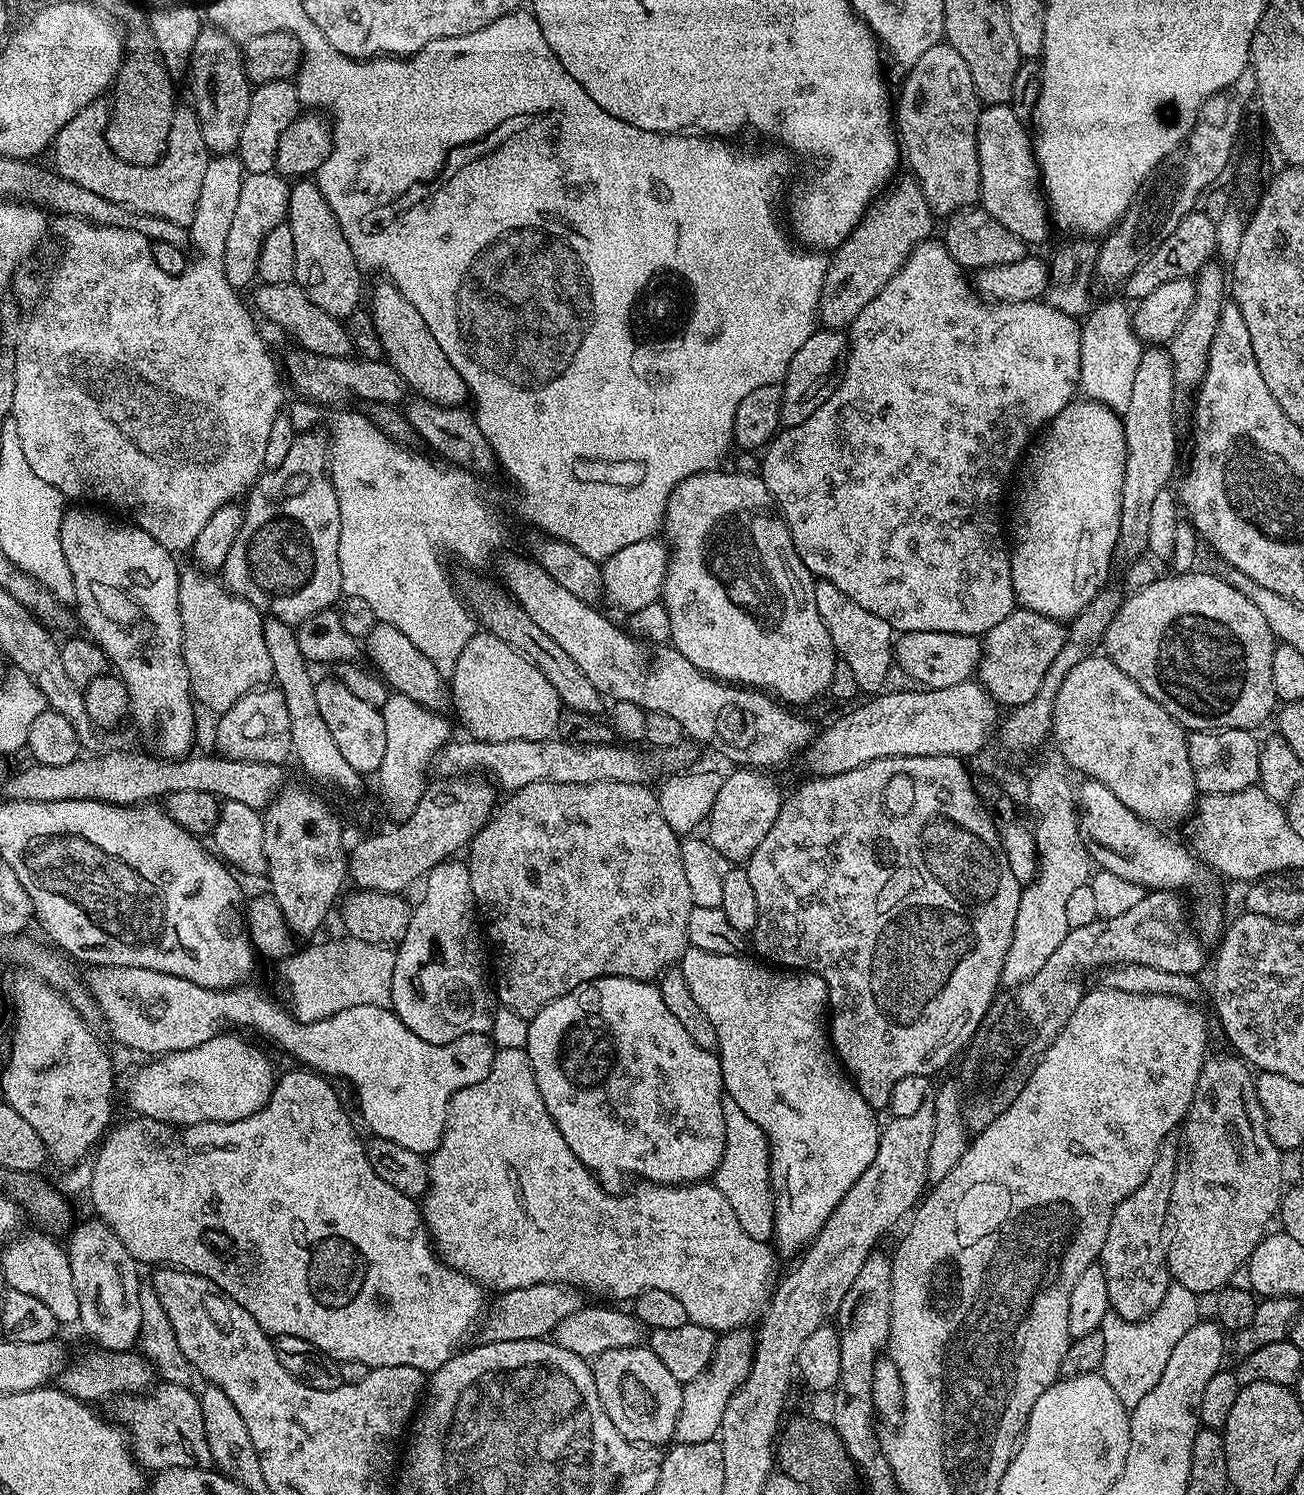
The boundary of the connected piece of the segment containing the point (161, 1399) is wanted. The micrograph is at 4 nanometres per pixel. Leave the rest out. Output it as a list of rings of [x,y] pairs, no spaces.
[[[160,1382],[151,1389],[150,1394],[129,1394],[119,1397],[118,1404],[120,1404],[120,1420],[119,1423],[126,1429],[127,1435],[130,1437],[130,1447],[133,1456],[136,1458],[136,1463],[140,1465],[141,1469],[149,1470],[153,1473],[163,1472],[166,1468],[208,1468],[212,1464],[212,1455],[210,1454],[210,1446],[206,1442],[206,1426],[202,1422],[202,1410],[200,1409],[200,1397],[191,1387],[183,1384],[169,1384],[167,1382]]]

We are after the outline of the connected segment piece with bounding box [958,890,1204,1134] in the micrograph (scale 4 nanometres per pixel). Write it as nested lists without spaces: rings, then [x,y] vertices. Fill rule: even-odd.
[[[1152,890],[1145,900],[1138,902],[1138,906],[1126,910],[1126,914],[1118,918],[1098,918],[1089,925],[1069,929],[1058,946],[1058,953],[1064,960],[1050,957],[1038,974],[1026,978],[1026,982],[1014,990],[1005,991],[1005,996],[1000,994],[993,999],[963,1053],[964,1061],[963,1056],[959,1061],[958,1079],[964,1090],[964,1127],[969,1133],[986,1130],[986,1126],[990,1126],[990,1122],[1018,1098],[1028,1075],[1040,1061],[1040,1055],[1054,1038],[1058,1038],[1062,1026],[1066,1026],[1066,1018],[1074,1014],[1074,1006],[1078,1006],[1084,996],[1086,985],[1080,971],[1096,972],[1102,967],[1134,964],[1157,967],[1166,973],[1200,973],[1204,964],[1202,940],[1193,925],[1192,928],[1188,925],[1184,904],[1176,896],[1179,895],[1172,890]],[[1064,992],[1072,992],[1072,996]],[[1036,1036],[1044,1037],[1032,1048]]]

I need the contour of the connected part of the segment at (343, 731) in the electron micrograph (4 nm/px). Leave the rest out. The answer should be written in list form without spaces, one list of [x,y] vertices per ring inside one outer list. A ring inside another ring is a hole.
[[[335,678],[317,679],[316,693],[318,710],[330,729],[339,752],[346,757],[346,762],[350,762],[350,766],[354,766],[354,770],[361,774],[376,774],[386,749],[385,722],[381,709],[370,706],[370,702],[362,702],[362,698],[358,698],[350,686]]]

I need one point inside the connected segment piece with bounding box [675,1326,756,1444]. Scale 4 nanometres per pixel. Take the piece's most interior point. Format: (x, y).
(705, 1397)

